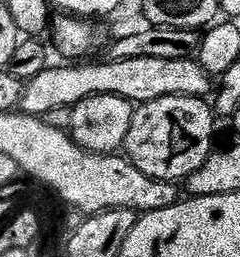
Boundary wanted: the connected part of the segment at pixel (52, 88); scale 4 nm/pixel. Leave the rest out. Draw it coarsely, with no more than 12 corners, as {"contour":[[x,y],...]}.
{"contour":[[195,57],[52,64],[19,113],[44,118],[90,96],[207,99]]}

